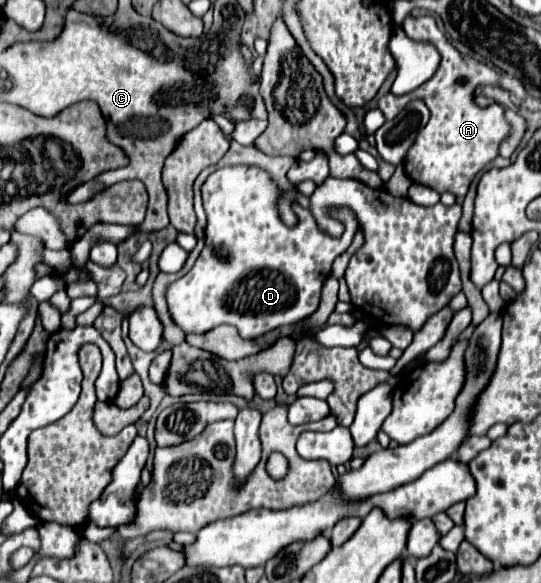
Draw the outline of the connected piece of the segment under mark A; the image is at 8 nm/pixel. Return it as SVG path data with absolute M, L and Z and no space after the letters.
M407 17L403 23L403 29L409 39L413 41L431 41L433 47L441 55L441 63L435 71L435 75L425 81L419 89L415 89L409 95L395 97L387 93L379 101L379 109L385 113L387 119L395 119L403 107L407 107L411 101L421 99L429 111L431 119L429 123L419 131L415 139L415 147L409 149L405 157L405 171L413 183L433 187L439 195L453 193L455 197L465 197L469 191L469 185L473 183L475 175L487 167L493 159L499 157L499 145L509 137L511 125L505 121L505 109L497 103L487 107L475 105L473 91L479 85L487 83L501 83L501 85L513 85L515 79L495 71L493 67L475 61L473 57L463 57L449 41L447 37L437 29L435 19L425 17Z

